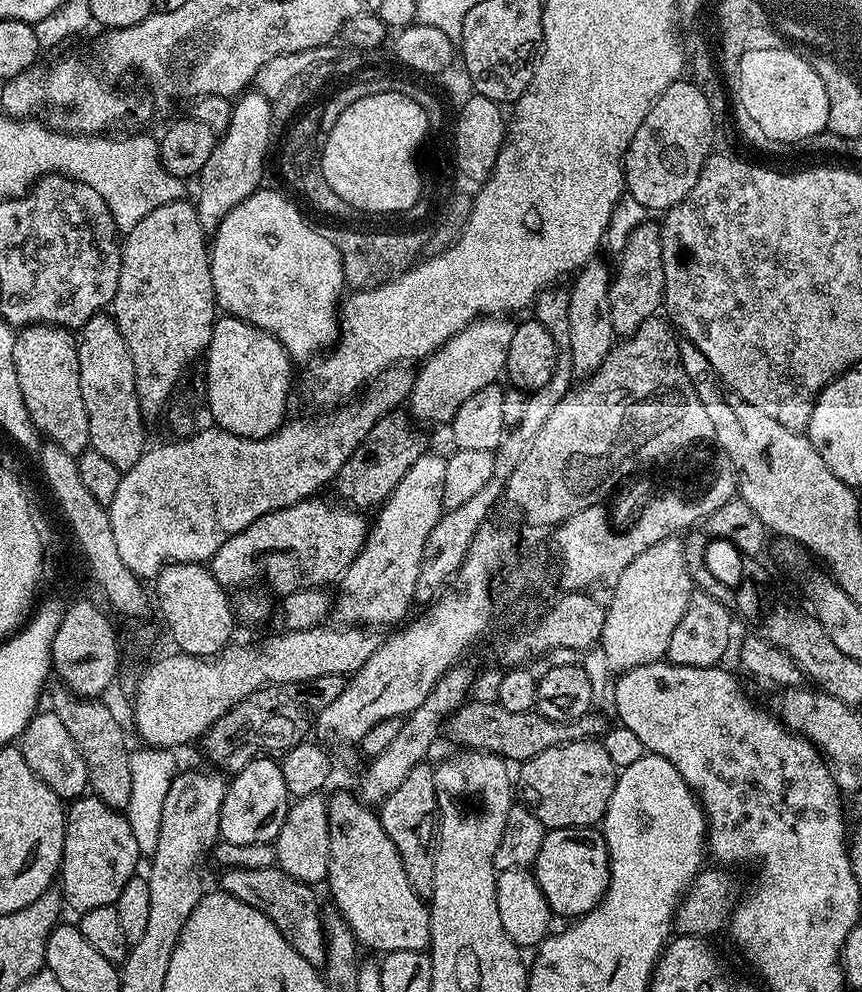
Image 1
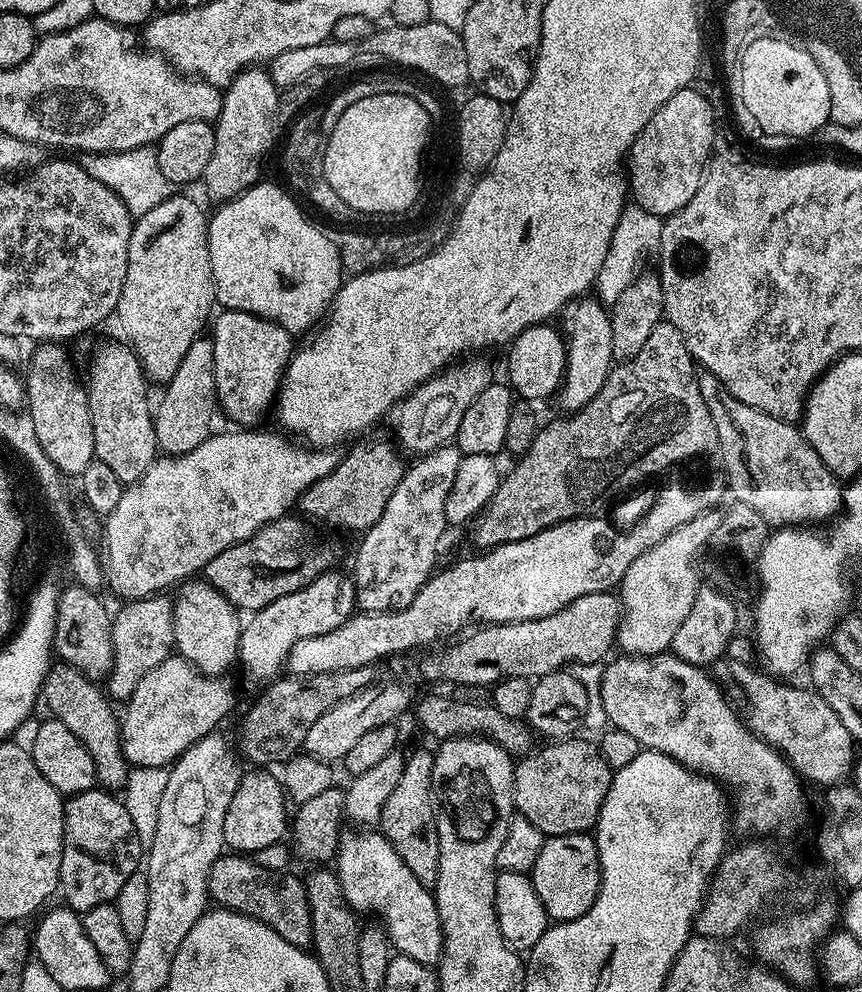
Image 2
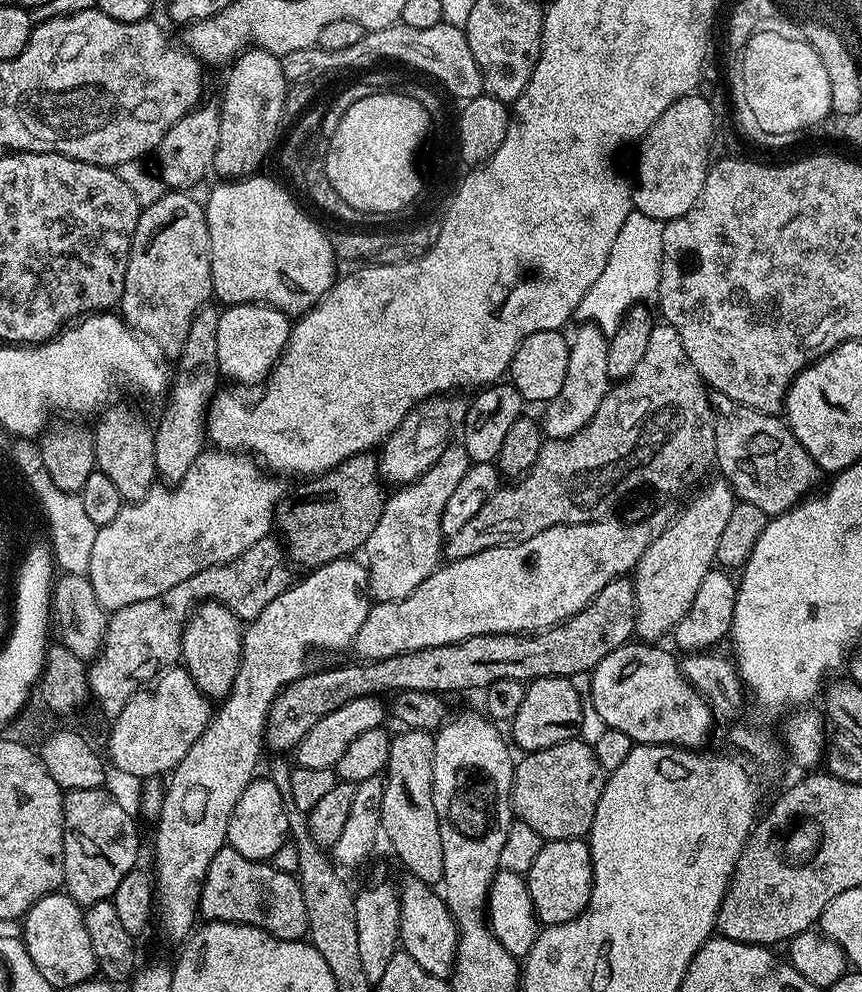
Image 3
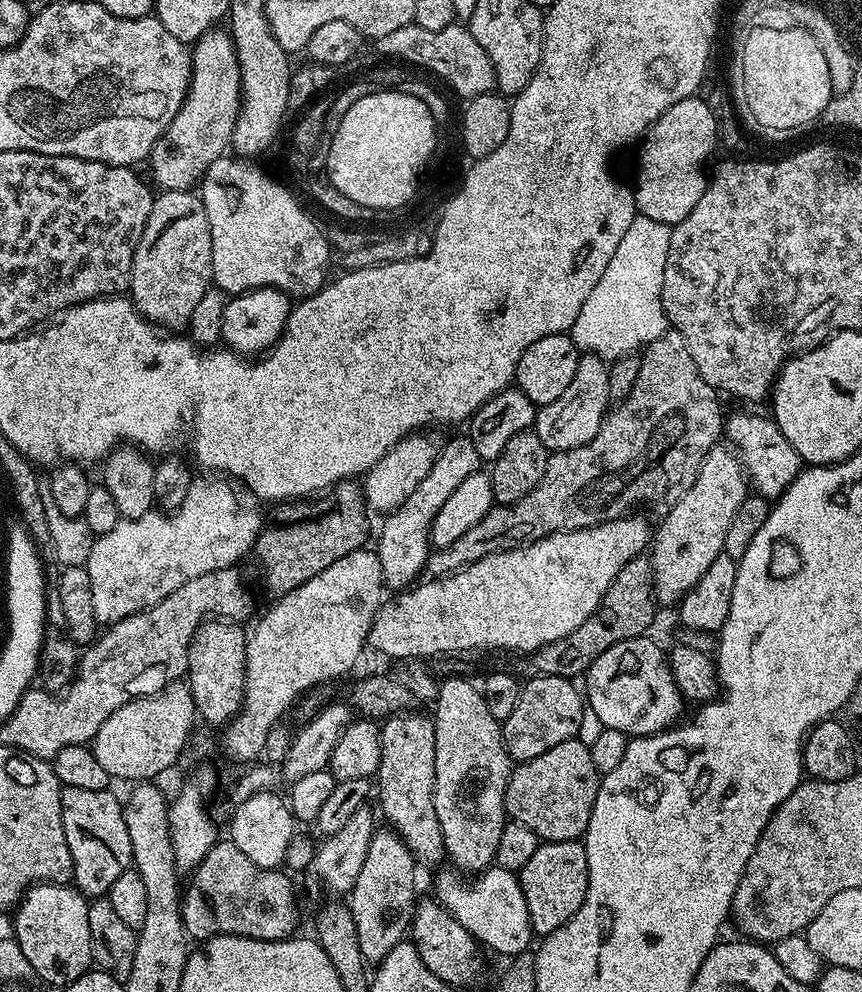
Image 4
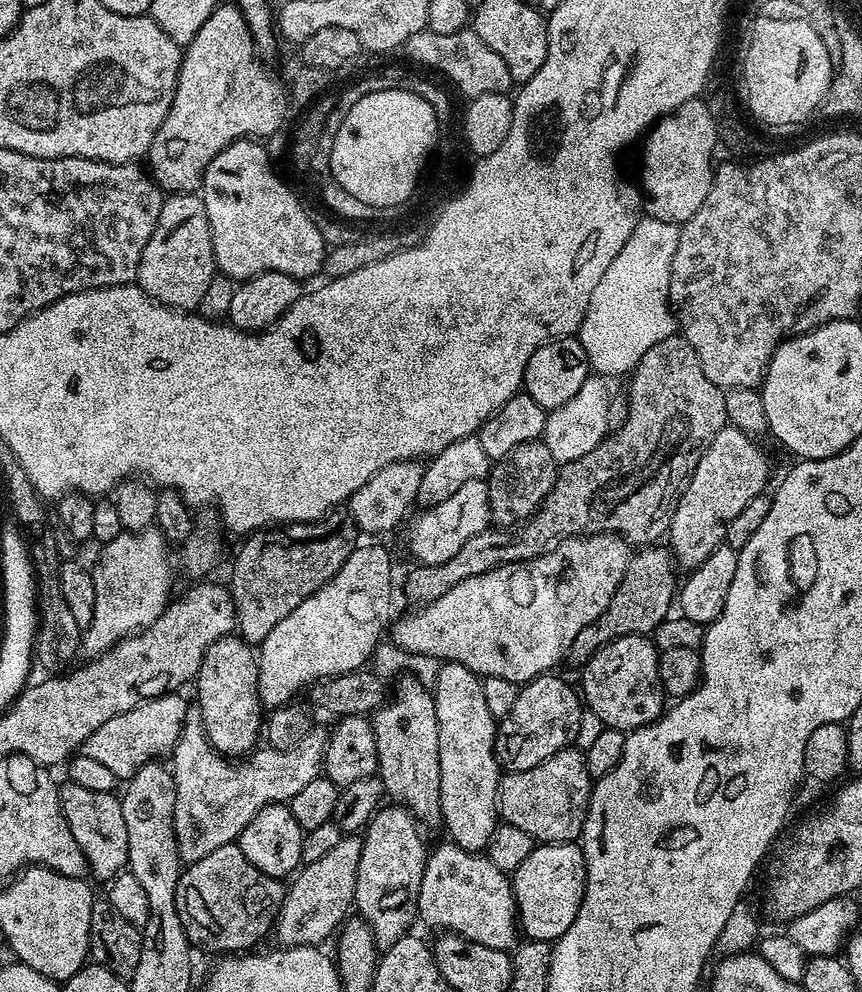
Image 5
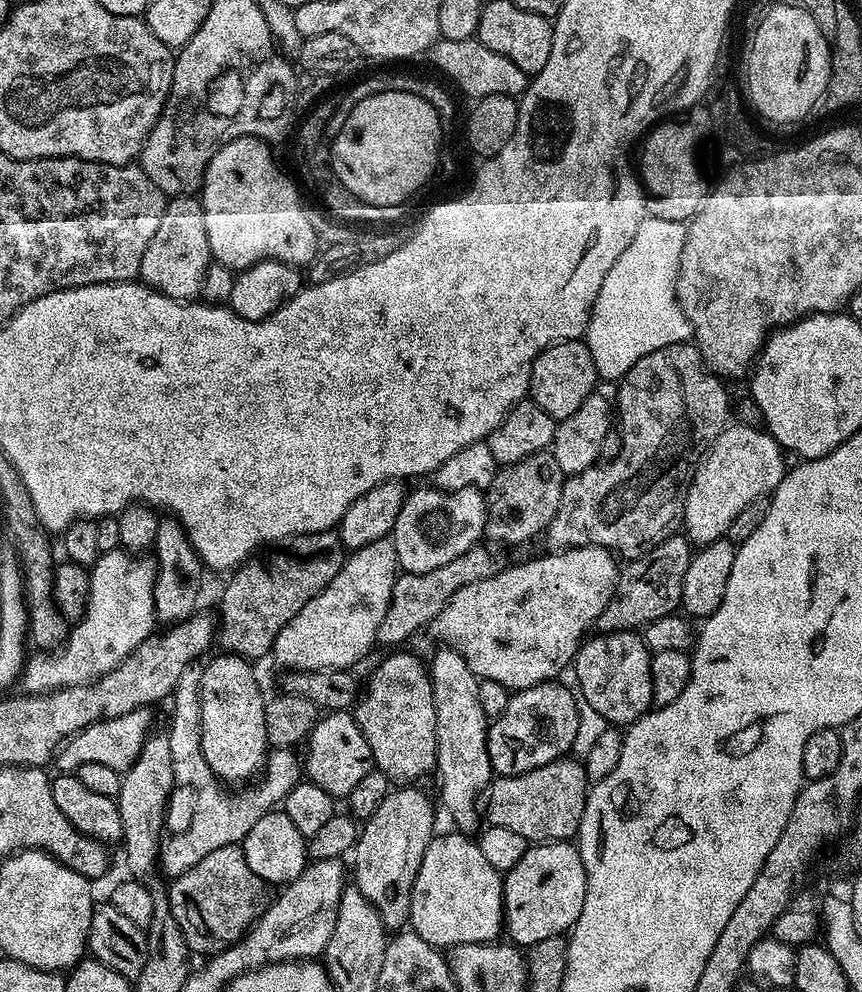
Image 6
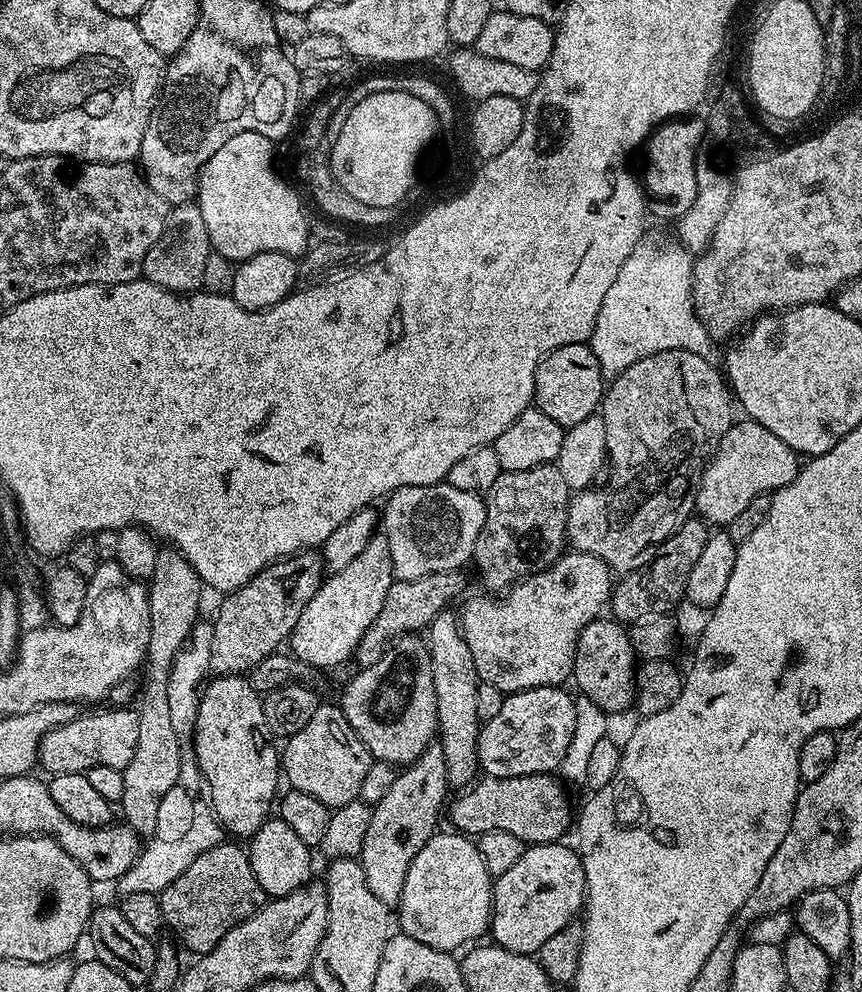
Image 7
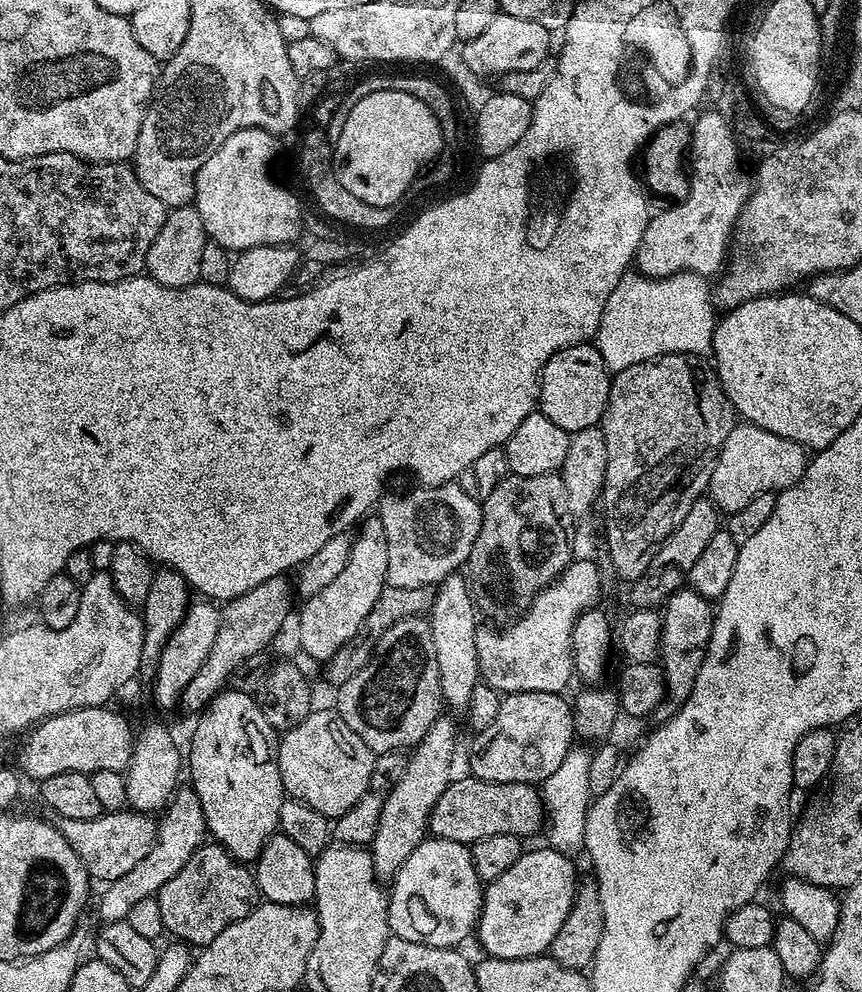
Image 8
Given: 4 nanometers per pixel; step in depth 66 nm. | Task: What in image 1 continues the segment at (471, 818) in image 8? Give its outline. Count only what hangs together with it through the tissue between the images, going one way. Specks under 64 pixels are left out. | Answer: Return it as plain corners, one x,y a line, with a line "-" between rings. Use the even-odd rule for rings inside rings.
596,738
575,740
550,750
519,765
518,796
523,807
536,815
538,822
549,828
591,828
599,825
610,806
610,794
618,769
606,755
606,746

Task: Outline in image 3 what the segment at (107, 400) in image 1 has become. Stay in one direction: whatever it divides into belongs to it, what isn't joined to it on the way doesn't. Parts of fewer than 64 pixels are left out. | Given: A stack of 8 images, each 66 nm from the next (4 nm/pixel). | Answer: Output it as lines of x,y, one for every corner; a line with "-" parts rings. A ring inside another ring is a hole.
114,404
105,407
98,416
100,421
96,424
96,432
94,431
96,466
102,474
106,474
106,478
110,478
110,482
114,482
118,494
122,494
122,498
126,502
135,502
146,498
146,494
158,480
154,462
154,432
150,424
147,424
134,409
127,408
124,404

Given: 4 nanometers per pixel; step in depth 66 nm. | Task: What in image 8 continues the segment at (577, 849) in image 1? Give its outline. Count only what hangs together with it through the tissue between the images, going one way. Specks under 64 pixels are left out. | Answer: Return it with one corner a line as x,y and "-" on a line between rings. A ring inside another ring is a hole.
547,846
536,848
533,852
521,851
518,862
510,866
499,878
487,881
484,888
484,901
480,907
480,919
474,929
475,935
480,935
480,944
485,953
494,958
517,960
531,956
543,956
554,942
554,934
562,930
562,922
566,922
566,914
570,914
570,906
574,902
578,875
572,865
571,855
556,852

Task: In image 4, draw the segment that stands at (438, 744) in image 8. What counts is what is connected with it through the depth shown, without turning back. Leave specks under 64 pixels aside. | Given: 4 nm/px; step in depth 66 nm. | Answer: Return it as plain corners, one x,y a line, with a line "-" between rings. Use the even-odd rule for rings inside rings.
378,830
372,835
370,850
366,850
366,862
358,873
351,892
347,893
346,905
352,911
357,927
361,954
369,965
375,966
409,935
412,914
418,903
416,896
416,872
418,865
410,850
402,843
395,831

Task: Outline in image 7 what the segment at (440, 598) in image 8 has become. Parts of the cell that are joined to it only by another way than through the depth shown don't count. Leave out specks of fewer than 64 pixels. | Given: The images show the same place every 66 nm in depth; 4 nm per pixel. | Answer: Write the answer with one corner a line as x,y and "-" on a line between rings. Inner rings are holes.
445,610
437,614
434,622
426,629
426,643
429,647
430,666
434,670
434,694
438,702
438,742
443,745
448,767
449,785
468,786
477,779
476,743
480,737
482,721
478,716
478,677
474,670
474,658
470,658
470,646
466,646
460,633
460,622
455,611

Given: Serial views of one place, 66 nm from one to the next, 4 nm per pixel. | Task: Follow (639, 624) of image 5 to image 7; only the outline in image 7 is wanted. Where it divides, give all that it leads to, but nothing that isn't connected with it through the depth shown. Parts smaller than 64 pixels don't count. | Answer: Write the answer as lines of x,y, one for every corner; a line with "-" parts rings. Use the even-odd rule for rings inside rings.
689,518
669,540
659,545
652,559
647,560
638,570
623,573
615,581
610,597
611,615
621,622
633,622
646,614
671,613
672,607
685,599
686,578
690,578
690,570
698,554
702,554
709,535
710,528
705,521

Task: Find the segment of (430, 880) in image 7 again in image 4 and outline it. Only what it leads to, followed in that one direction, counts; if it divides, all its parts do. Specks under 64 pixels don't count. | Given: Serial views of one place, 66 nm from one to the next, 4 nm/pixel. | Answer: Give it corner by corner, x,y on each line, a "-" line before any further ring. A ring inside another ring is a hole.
489,866
475,878
469,879
472,880
469,884
464,884
465,877
459,871
444,871
435,873
435,899
439,900
454,918
458,918
462,926
466,926
466,930
477,944
487,951
489,948
490,951
497,952
498,955
504,956
503,958
517,956
533,947
534,933
530,922
530,910
526,910
526,898
522,894
517,873

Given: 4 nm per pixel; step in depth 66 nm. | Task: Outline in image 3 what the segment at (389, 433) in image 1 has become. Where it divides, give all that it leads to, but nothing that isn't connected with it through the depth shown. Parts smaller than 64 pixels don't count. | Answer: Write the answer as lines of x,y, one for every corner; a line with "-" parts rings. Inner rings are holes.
372,452
351,456
337,468
331,468
329,472
323,472
320,476
305,479
297,484
300,485
293,492
291,489
281,496
276,504
274,528
277,533
280,531
278,536
286,549
287,559
293,565
301,564
304,570
311,570
359,553
370,534
374,534
374,526
378,526
378,518
382,518
384,513
386,491
384,492
385,485
382,483
377,457

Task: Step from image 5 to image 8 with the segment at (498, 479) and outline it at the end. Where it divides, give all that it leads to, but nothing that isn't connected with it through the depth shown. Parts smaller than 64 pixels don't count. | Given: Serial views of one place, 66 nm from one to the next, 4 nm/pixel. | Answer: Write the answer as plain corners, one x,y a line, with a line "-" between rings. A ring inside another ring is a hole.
559,472
534,474
534,478
510,474
498,482
498,486
494,486
489,496
483,497
482,526
468,555
466,579
477,609
492,619
489,621
504,626
523,616
533,596
560,576
566,565
572,563
572,532
568,529
572,523
574,517
566,498
566,482
562,482

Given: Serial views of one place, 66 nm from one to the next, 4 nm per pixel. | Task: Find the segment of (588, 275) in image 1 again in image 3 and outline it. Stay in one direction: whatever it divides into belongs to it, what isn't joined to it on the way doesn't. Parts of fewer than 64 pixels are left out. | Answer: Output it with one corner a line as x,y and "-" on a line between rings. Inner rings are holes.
597,324
580,326
576,337
571,337
568,349
570,350
570,366
566,366
566,382
562,382
562,390
553,400
543,405
544,420
542,432
549,440
565,440
578,430
582,430
594,418
598,406
602,406
602,398
606,398
610,387
607,374
607,348
609,337

